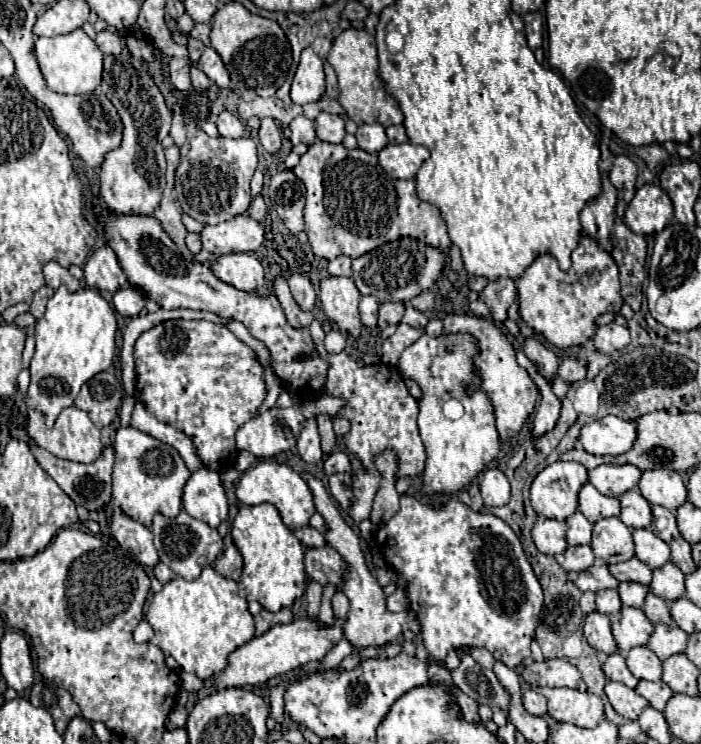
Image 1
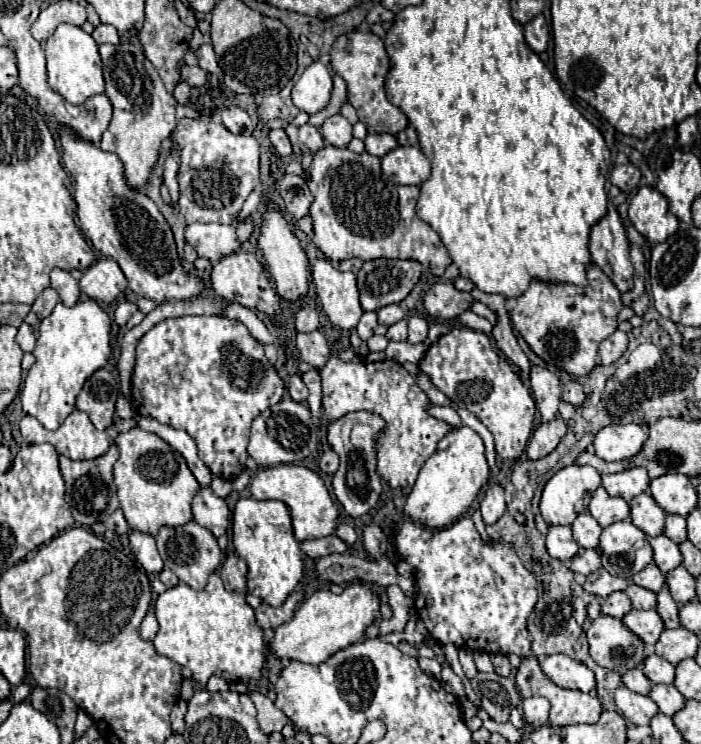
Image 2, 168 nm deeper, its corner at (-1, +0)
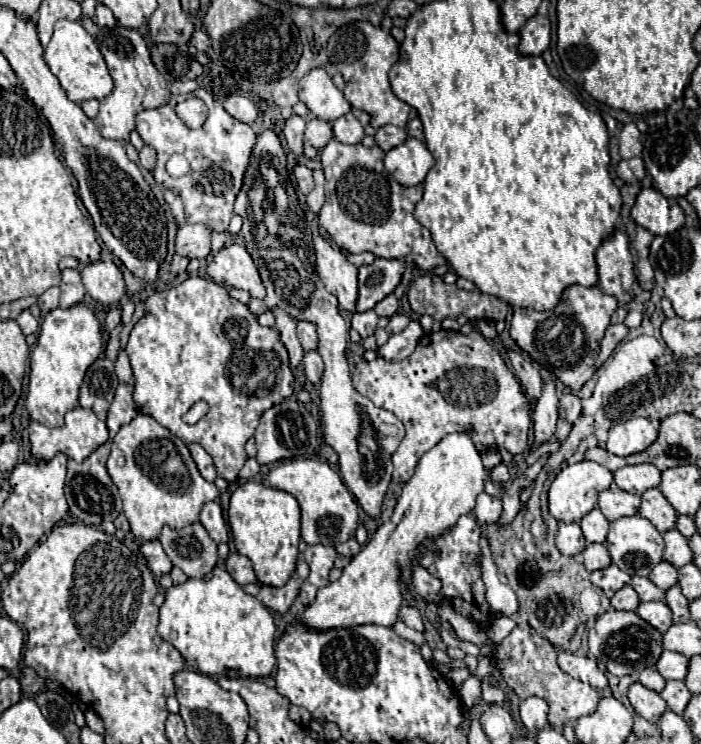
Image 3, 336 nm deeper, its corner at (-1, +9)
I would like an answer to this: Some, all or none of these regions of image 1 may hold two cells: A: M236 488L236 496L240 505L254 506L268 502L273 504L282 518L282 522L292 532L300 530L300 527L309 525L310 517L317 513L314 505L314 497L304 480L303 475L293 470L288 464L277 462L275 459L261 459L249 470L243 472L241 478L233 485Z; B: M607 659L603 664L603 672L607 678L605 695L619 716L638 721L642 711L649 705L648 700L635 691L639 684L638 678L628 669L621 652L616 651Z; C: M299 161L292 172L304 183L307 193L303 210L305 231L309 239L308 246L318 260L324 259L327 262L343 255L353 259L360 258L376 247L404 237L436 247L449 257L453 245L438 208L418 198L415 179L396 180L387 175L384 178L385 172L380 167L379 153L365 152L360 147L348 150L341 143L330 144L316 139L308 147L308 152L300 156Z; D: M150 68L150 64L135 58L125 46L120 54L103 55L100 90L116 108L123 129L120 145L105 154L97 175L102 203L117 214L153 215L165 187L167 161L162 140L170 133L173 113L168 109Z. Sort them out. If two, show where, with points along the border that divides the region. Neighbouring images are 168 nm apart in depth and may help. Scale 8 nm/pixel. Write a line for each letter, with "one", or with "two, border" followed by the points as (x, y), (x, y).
A: one
B: two, border (607, 681), (610, 679), (620, 681), (634, 689)
C: one
D: one

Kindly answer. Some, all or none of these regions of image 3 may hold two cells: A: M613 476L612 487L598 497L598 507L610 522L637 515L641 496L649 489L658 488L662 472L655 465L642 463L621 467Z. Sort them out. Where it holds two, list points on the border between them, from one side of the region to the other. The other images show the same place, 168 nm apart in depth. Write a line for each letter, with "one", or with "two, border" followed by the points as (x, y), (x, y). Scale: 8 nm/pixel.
A: two, border (613, 485), (627, 491), (640, 496)

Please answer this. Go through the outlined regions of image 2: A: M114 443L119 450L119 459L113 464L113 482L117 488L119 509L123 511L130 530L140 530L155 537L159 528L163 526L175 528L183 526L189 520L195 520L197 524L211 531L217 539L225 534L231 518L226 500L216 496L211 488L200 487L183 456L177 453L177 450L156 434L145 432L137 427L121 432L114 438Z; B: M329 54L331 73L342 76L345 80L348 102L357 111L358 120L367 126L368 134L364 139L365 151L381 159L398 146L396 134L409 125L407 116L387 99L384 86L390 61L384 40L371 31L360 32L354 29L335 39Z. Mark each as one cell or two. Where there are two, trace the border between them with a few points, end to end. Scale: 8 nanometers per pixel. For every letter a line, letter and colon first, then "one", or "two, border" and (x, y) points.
A: two, border (200, 487), (191, 501), (192, 519)
B: two, border (368, 133), (386, 132), (395, 135)

